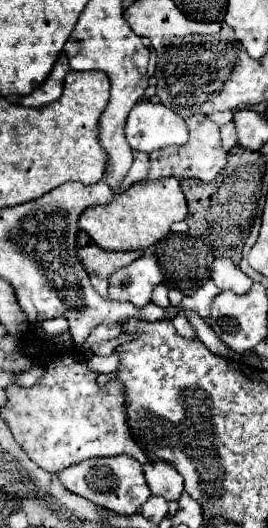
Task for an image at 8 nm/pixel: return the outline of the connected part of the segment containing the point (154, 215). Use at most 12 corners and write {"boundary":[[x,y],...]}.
{"boundary":[[176,177],[138,181],[78,223],[106,251],[146,249],[188,207]]}

